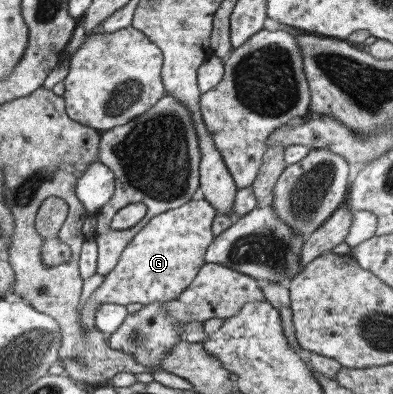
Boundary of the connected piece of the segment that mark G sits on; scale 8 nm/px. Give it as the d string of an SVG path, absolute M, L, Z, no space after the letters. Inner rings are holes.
M202 198L186 201L175 209L148 219L125 246L115 267L104 275L103 282L83 304L79 315L82 332L85 334L95 329L94 313L97 304L114 303L124 306L127 303L140 303L146 306L148 303L169 302L181 294L204 264L205 250L214 238L209 227L215 213L215 208Z

